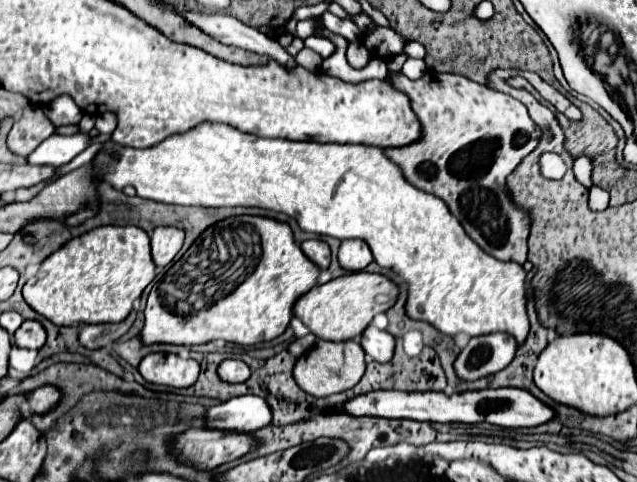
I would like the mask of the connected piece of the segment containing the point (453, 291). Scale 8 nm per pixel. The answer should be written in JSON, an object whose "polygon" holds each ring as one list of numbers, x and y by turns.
{"polygon":[[198,125,196,129,190,129,188,133,182,135,172,135,168,139,164,139,162,143,158,143,156,147,150,149,132,149,132,147,122,147,116,145,114,141,106,141,104,149,98,153,98,157,94,159,94,163,98,163,98,171,104,173,104,181,110,183,114,189,124,189,126,185,134,185,138,195,142,199,152,199,158,203,170,203,170,205,184,205,184,207,260,207,260,209,270,209,276,213,284,213,288,217,294,217,300,225,302,231,308,233,316,233,316,235,328,235,328,237,336,237,340,241,344,241,346,237,358,237,362,241,368,243,374,261,386,269,396,271,406,283,408,283,408,303,406,303,406,313,412,319,422,319,432,323,438,331,446,333,446,335,458,335,458,333,466,333,470,337,476,335,488,335,494,331,506,331,510,335,516,337,518,343,524,343,530,323,528,323,528,315,526,315,526,271,522,269,522,265,518,263,504,263,494,259,492,255,484,253,464,231,464,227,456,221,456,217,448,211,446,203,442,199,438,199,436,195,428,195,420,189,416,189,414,185,410,185,400,167,396,163,392,163,382,149,378,147,368,147,368,145,338,145,338,143,314,143,314,141,284,141,284,139,262,139,256,135,248,135,242,133,234,127,228,125]]}

